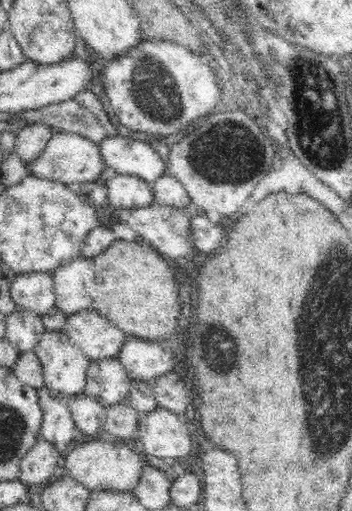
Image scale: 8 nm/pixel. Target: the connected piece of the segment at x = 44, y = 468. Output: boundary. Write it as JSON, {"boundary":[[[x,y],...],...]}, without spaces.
{"boundary":[[[40,435],[21,460],[19,480],[27,486],[49,483],[62,460],[59,450]]]}

